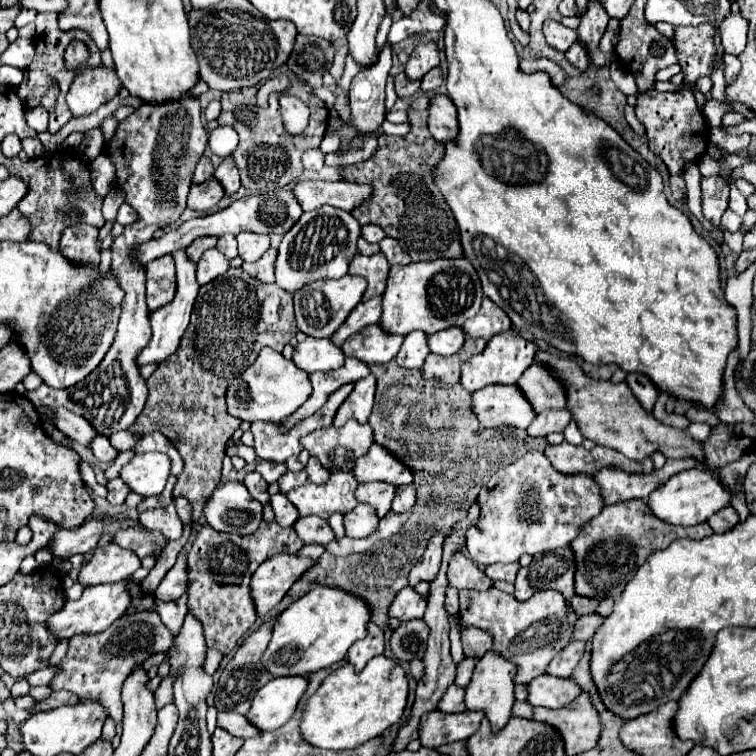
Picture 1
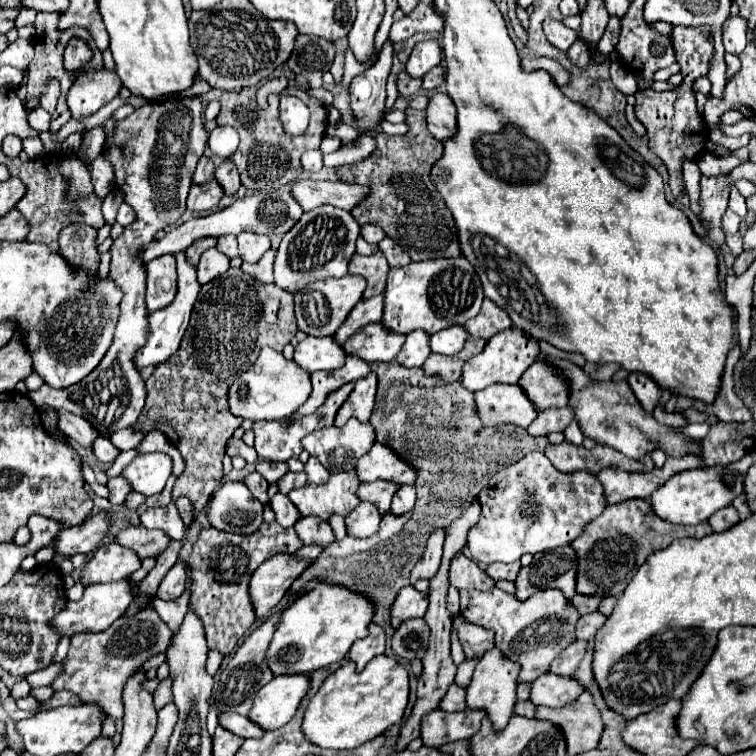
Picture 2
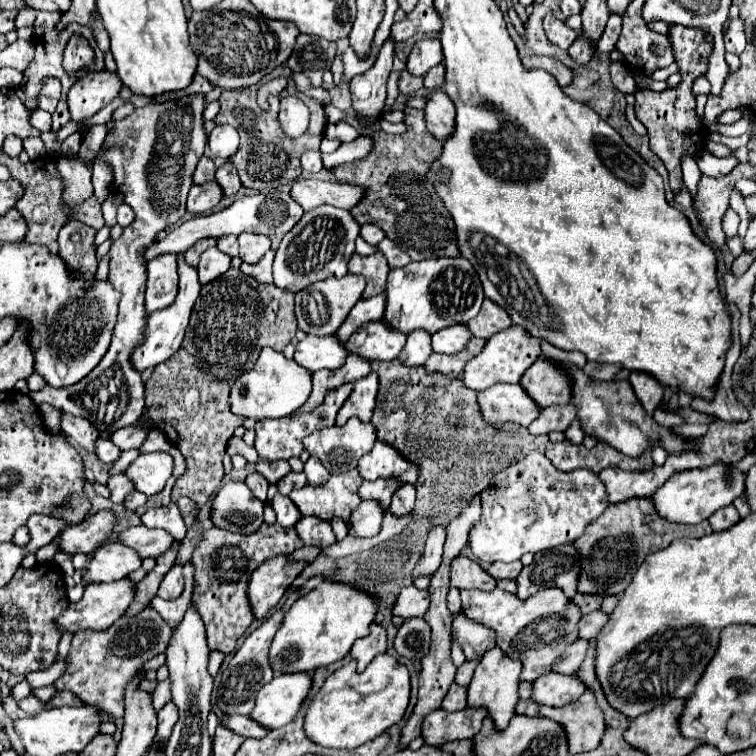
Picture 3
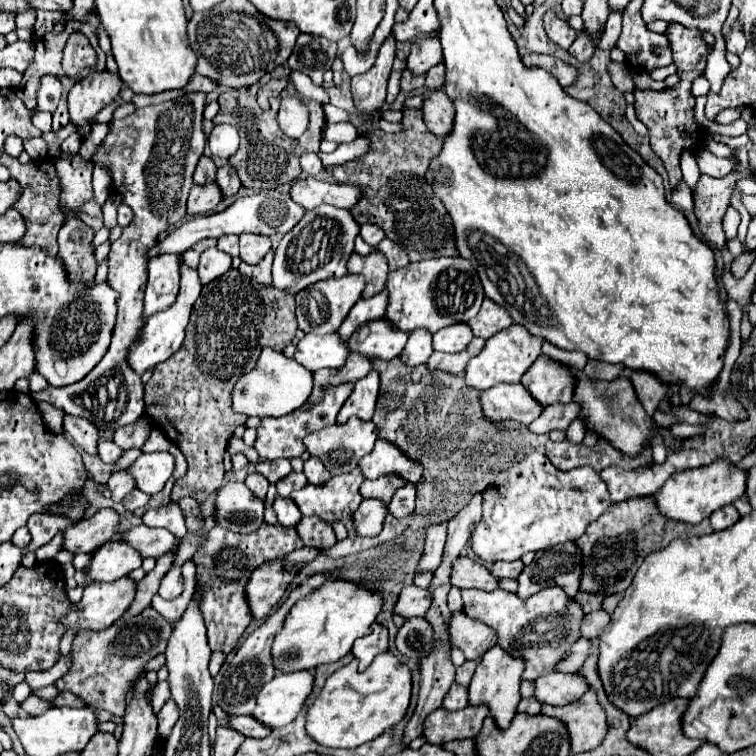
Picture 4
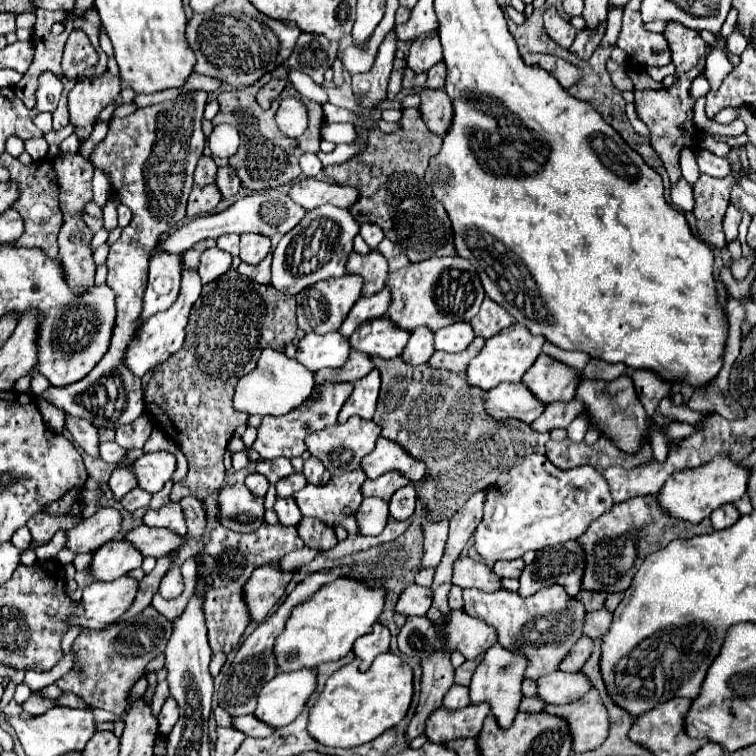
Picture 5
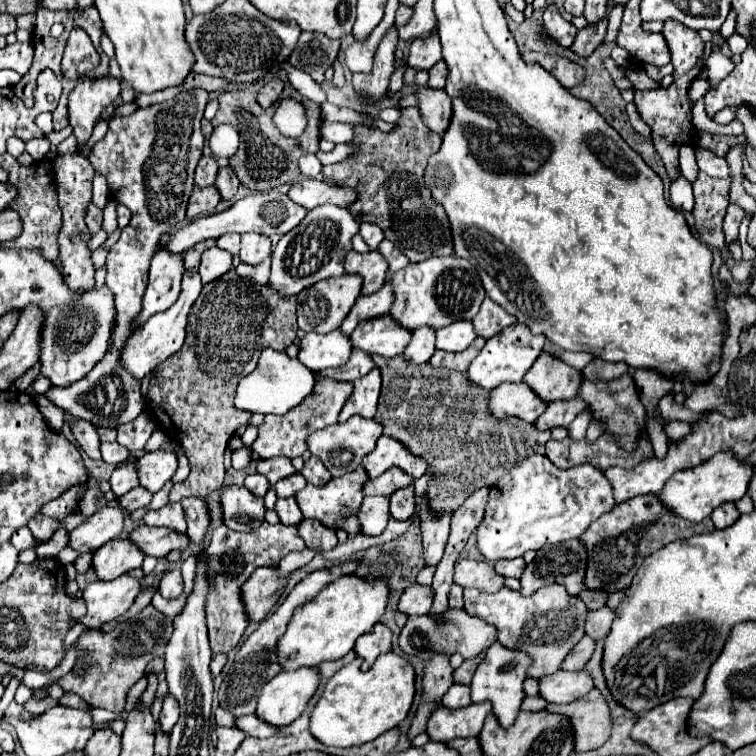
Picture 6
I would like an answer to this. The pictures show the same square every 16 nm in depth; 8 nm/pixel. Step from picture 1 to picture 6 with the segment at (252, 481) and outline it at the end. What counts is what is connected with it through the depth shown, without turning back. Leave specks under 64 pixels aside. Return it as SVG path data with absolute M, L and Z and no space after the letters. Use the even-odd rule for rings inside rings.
M250 474L250 476L246 476L246 488L248 488L254 496L264 496L264 494L268 492L270 484L268 484L268 480L264 480L264 476L260 476L260 474Z

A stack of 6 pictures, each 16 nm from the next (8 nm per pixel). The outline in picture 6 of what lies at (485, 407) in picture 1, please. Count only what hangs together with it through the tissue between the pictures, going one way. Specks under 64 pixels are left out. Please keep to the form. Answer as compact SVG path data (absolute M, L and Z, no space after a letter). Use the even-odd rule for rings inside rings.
M504 382L488 394L488 412L494 418L514 416L524 422L534 422L544 412L544 408L546 406L540 404L532 392L528 392L528 386L524 382Z

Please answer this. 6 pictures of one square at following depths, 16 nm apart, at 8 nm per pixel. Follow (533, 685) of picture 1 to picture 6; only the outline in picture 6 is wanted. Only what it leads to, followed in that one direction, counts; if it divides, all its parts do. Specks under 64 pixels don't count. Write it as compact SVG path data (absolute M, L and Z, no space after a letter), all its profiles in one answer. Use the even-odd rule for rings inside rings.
M558 670L550 676L542 676L538 682L538 696L550 704L568 704L586 696L594 688L592 678L586 672Z

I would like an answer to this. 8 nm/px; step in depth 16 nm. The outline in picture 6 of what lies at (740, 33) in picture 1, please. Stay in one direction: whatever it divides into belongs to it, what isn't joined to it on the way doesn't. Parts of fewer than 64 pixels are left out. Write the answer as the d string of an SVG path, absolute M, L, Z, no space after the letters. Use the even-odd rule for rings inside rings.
M734 32L730 38L726 38L726 44L730 46L732 54L742 54L742 52L744 52L744 48L746 48L746 38L744 38L744 36L740 36L738 32Z

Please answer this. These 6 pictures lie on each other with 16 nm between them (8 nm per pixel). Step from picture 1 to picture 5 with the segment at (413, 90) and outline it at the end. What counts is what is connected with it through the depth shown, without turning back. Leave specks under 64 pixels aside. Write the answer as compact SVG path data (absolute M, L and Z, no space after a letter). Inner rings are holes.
M406 68L402 72L402 88L410 90L410 88L424 88L426 84L426 74L414 74L410 68Z

